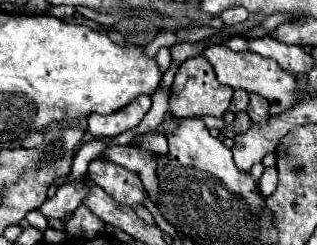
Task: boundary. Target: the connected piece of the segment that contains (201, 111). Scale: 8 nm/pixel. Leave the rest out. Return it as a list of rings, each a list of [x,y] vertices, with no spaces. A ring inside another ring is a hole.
[[[199,54],[193,58],[187,58],[175,76],[175,82],[171,86],[171,98],[169,98],[169,112],[175,118],[195,118],[195,116],[223,116],[231,104],[233,90],[225,84],[219,84],[215,78],[215,72],[211,64]]]

